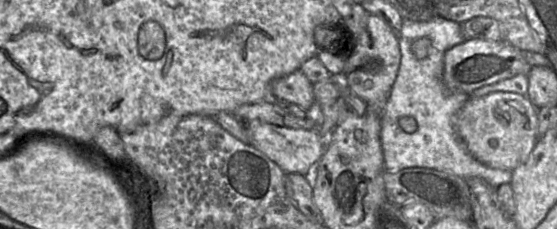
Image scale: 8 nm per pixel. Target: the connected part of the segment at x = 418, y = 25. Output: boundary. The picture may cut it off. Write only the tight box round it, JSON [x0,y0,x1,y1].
[381,16,528,188]

